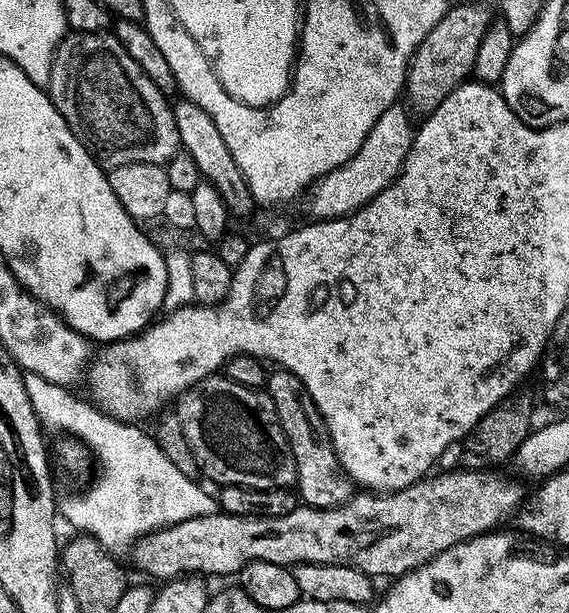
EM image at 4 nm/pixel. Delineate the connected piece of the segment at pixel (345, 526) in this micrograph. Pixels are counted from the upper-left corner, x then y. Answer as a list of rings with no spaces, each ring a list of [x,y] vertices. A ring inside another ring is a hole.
[[[440,470],[435,474],[429,474],[416,484],[406,486],[397,492],[381,492],[379,494],[371,490],[357,491],[348,503],[340,504],[336,508],[309,508],[307,506],[297,506],[290,510],[290,514],[282,514],[282,518],[262,518],[261,516],[231,516],[225,512],[217,510],[210,513],[209,516],[200,516],[190,518],[188,521],[178,522],[174,525],[166,525],[164,528],[151,532],[135,545],[136,564],[144,572],[149,572],[152,576],[157,576],[157,581],[167,582],[177,576],[187,576],[189,574],[199,574],[201,577],[208,576],[228,576],[239,574],[243,568],[250,562],[261,560],[262,562],[274,562],[275,564],[286,564],[295,566],[297,564],[341,564],[350,566],[354,570],[362,570],[367,576],[379,578],[379,576],[388,576],[387,578],[399,578],[415,568],[421,568],[424,564],[429,564],[435,556],[440,556],[446,550],[450,550],[455,544],[464,544],[476,536],[485,535],[493,530],[499,529],[503,520],[511,521],[515,517],[518,509],[523,505],[526,499],[526,491],[516,480],[507,480],[504,476],[499,476],[496,470]]]

